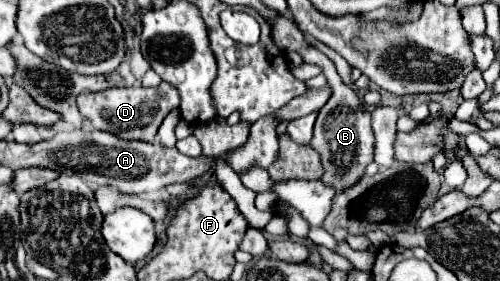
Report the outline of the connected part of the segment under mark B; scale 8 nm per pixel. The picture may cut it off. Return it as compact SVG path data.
M277 16L273 20L273 38L277 38L277 44L285 52L299 52L307 64L315 64L315 66L323 68L323 74L327 76L329 86L331 86L331 98L327 100L327 104L321 108L321 112L317 116L311 148L317 150L319 156L321 156L321 164L325 168L325 172L321 176L323 184L333 186L339 192L355 186L359 182L359 178L365 174L367 164L373 162L375 136L373 136L373 130L371 130L371 112L365 110L357 92L341 80L333 62L323 52L319 52L317 48L309 48L303 42L305 38L303 38L303 34L301 34L301 30L293 21L293 18Z

